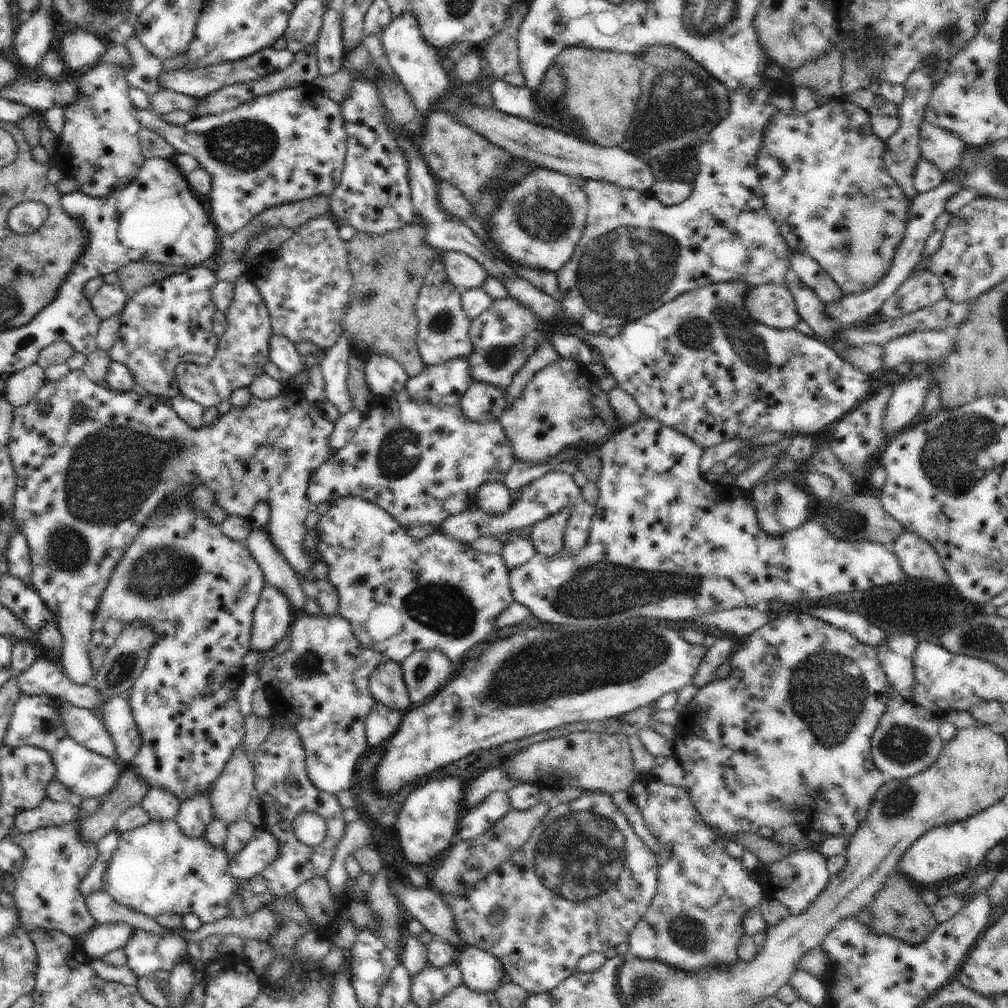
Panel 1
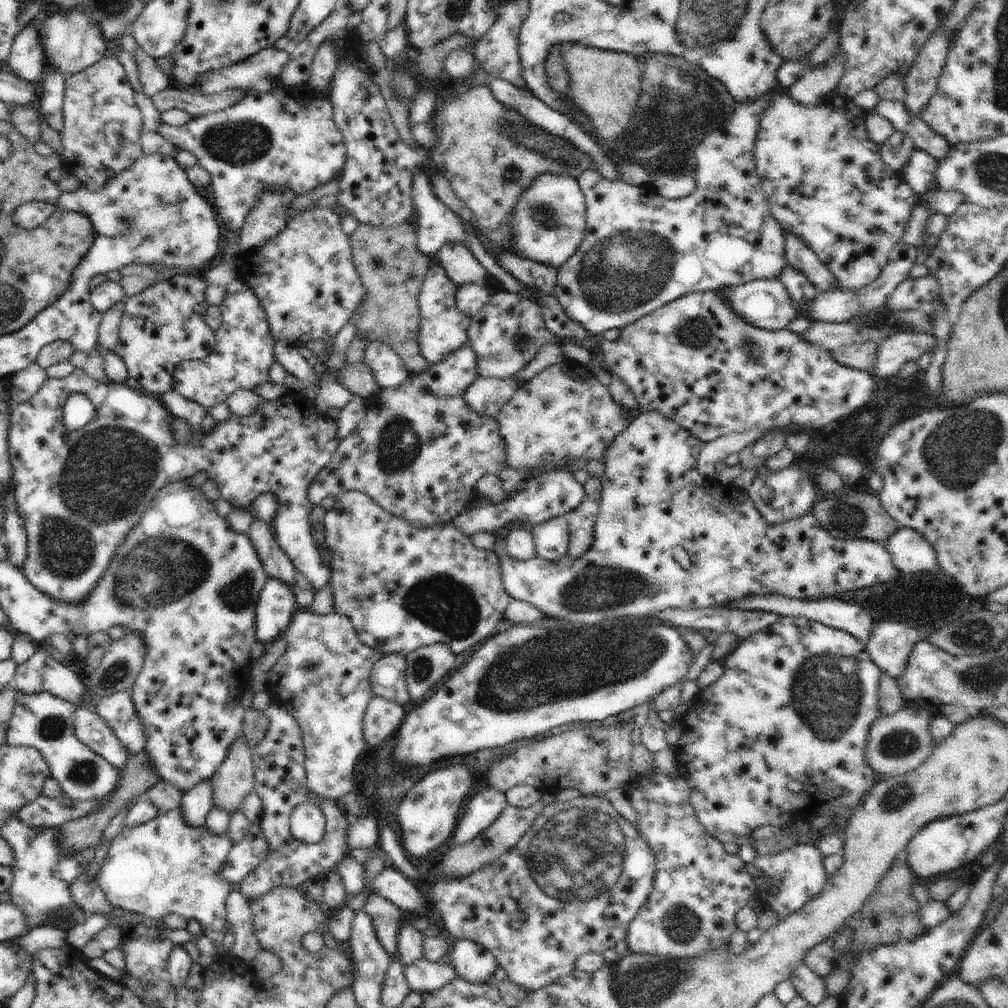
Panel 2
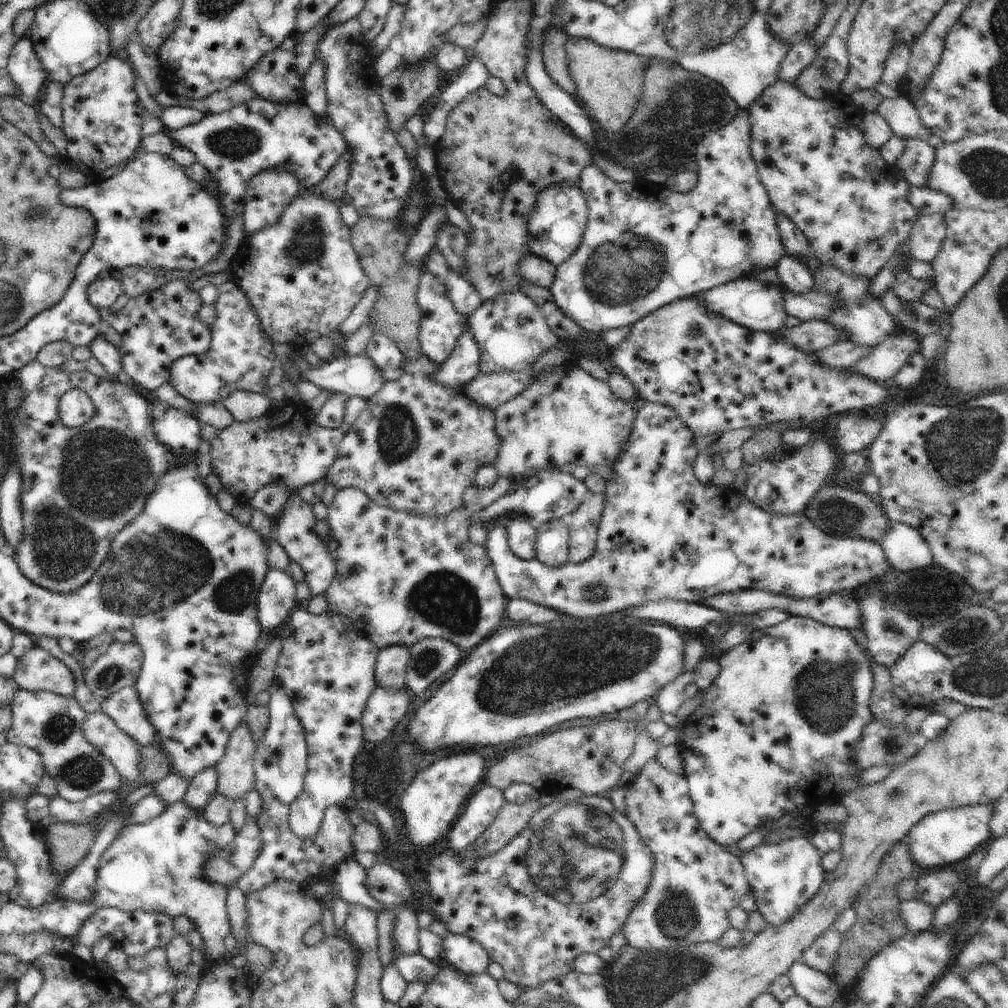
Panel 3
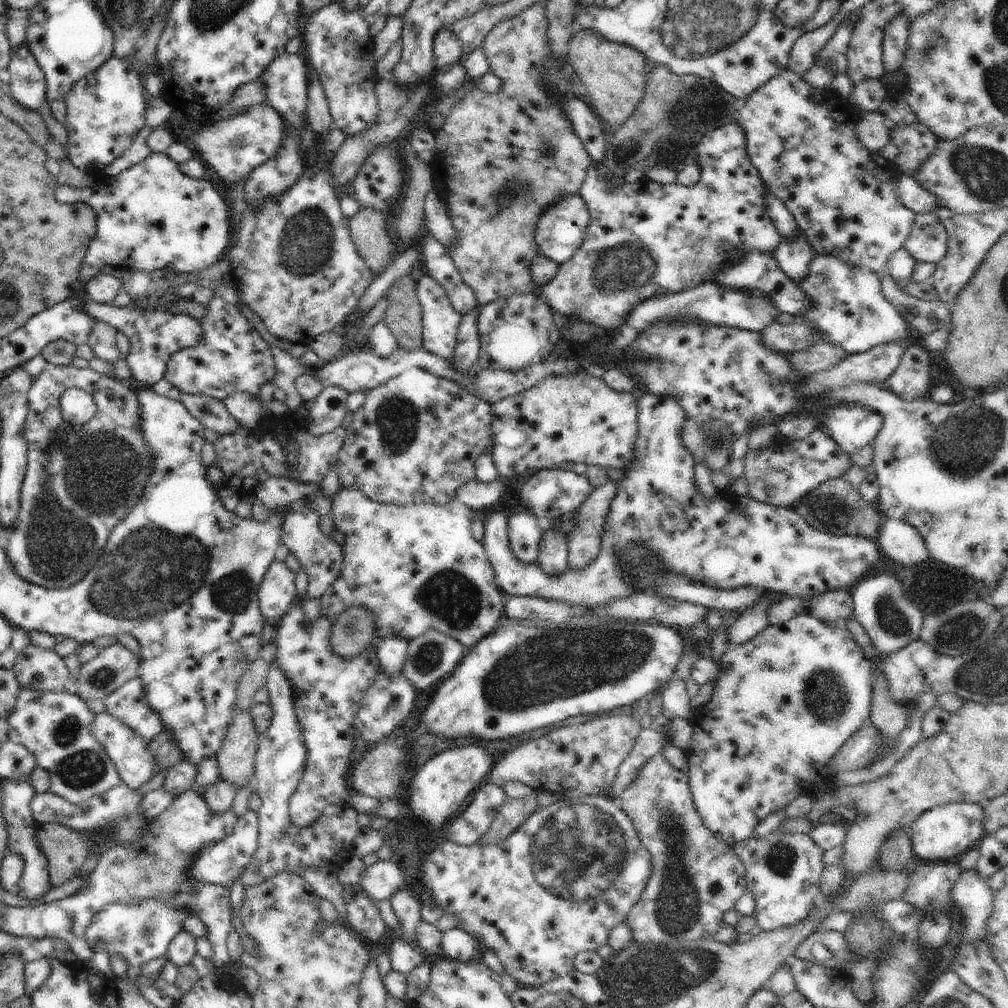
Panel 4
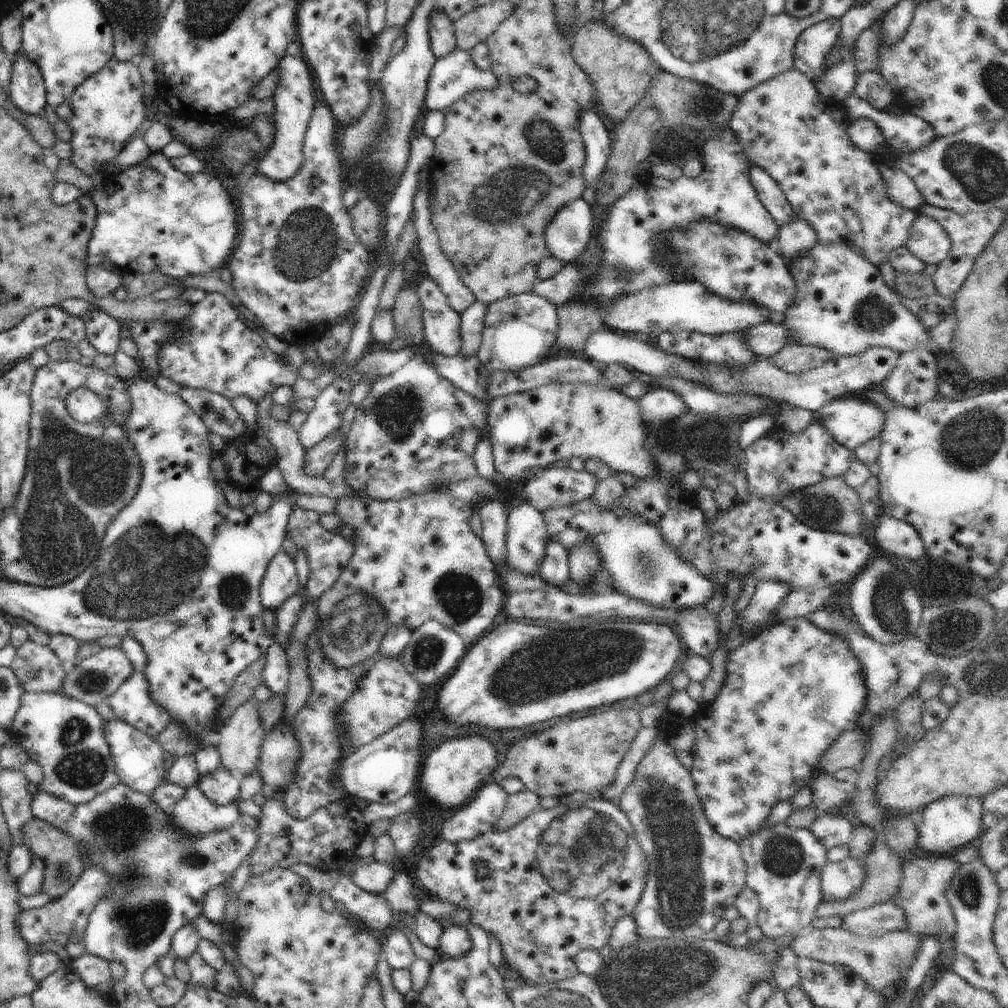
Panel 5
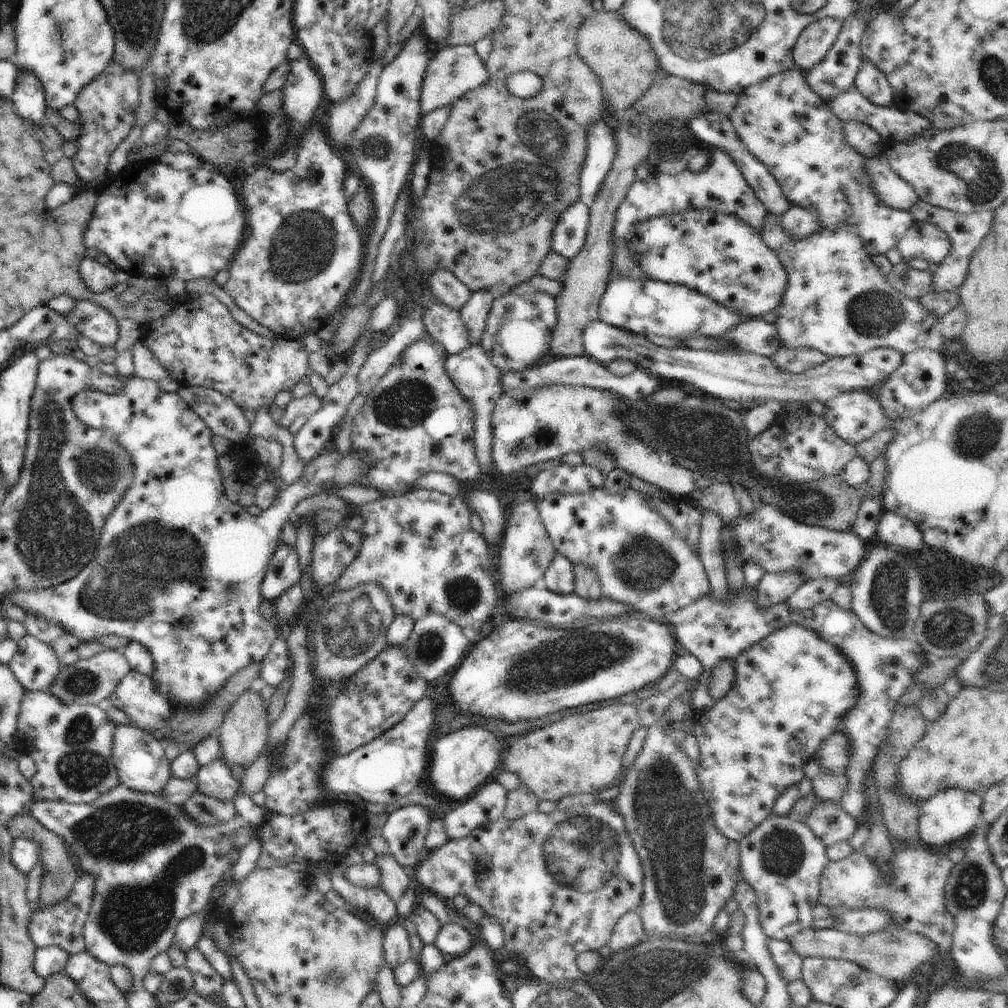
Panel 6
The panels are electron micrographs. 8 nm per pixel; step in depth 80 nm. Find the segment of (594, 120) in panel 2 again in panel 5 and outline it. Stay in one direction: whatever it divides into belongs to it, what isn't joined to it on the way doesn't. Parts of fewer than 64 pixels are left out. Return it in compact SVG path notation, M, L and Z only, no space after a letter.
M597 20L588 21L572 35L571 56L593 84L597 109L618 123L642 100L652 80L648 66L653 60L648 51L639 42L614 34L606 23Z

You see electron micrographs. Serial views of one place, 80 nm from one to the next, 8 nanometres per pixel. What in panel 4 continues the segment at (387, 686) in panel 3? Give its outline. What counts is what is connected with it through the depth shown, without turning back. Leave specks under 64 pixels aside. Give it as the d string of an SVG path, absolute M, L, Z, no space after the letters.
M390 635L377 646L379 672L384 672L390 679L403 672L405 665L408 640Z

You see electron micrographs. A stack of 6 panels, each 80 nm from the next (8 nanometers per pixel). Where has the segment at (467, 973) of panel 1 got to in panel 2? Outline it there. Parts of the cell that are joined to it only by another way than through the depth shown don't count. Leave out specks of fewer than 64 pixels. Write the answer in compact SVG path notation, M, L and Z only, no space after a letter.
M452 940L448 962L452 964L457 976L467 983L481 985L482 983L495 983L494 972L499 964L496 957L481 944L471 940Z

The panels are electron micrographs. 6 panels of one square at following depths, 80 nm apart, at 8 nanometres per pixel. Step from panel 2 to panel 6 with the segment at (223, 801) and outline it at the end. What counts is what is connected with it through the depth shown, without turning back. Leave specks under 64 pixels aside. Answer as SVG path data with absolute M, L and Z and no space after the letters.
M251 689L243 692L226 713L222 724L219 726L221 758L230 768L242 767L247 770L256 762L261 750L267 745L269 726L266 701L261 697L261 694Z

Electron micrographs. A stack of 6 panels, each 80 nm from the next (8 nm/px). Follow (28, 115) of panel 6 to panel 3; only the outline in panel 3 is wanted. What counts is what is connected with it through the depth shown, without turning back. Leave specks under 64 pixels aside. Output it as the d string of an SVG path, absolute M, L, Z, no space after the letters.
M30 34L18 38L9 54L8 74L20 89L22 100L37 106L37 96L48 82L46 69L35 53Z

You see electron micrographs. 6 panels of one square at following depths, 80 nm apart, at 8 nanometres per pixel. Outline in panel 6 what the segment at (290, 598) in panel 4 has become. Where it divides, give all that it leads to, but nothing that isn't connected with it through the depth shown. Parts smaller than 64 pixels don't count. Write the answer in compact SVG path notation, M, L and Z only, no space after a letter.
M282 543L270 559L261 584L263 600L276 602L285 592L299 584L302 575L296 548Z

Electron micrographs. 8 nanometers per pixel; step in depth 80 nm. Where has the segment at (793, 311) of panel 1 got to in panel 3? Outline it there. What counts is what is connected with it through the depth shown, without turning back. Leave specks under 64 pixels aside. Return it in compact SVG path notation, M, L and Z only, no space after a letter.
M744 278L724 283L693 297L700 297L703 305L710 312L715 312L725 319L730 319L733 323L738 323L753 331L778 333L784 328L784 318L788 316L783 307L783 288L760 279Z

